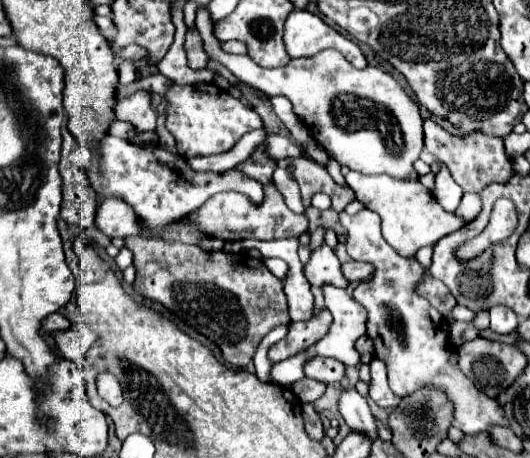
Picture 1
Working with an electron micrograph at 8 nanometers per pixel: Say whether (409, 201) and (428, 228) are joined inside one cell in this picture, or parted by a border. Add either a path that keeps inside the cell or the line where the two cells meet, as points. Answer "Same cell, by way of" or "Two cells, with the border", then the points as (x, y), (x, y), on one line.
Same cell, by way of (414, 215)

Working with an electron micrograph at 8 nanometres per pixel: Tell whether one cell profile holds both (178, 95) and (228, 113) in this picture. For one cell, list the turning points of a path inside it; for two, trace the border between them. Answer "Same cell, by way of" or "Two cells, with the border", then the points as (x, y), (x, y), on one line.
Same cell, by way of (199, 114)

